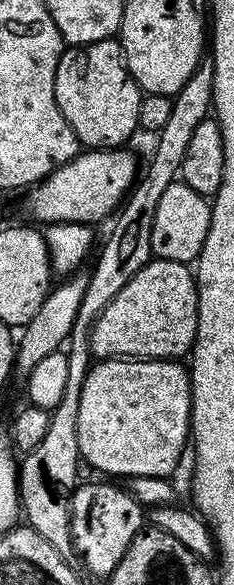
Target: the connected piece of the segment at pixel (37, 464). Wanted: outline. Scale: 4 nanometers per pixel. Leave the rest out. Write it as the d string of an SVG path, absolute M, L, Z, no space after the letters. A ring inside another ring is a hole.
M205 55L200 58L198 67L194 67L194 75L190 75L190 79L186 79L186 83L172 97L170 119L155 138L156 150L148 161L148 170L139 174L132 192L128 194L122 208L111 222L112 234L105 239L100 254L99 249L95 254L96 266L88 273L86 295L82 299L82 307L78 307L72 335L66 342L70 372L66 379L66 392L62 395L62 403L58 403L58 407L50 411L50 427L46 427L42 443L38 443L34 451L23 454L18 465L23 520L29 528L42 535L72 568L79 566L79 558L72 543L71 514L72 494L78 488L76 472L79 471L80 465L82 466L78 447L78 403L90 368L88 334L91 333L92 325L100 312L110 303L110 299L114 299L114 295L118 295L118 291L122 291L122 287L126 287L126 283L130 283L130 279L134 279L134 275L138 275L138 271L142 271L142 267L153 260L154 211L158 211L158 203L162 200L166 187L170 187L170 183L180 177L182 159L186 159L186 146L194 136L198 123L202 123L209 116L213 91L214 59Z

